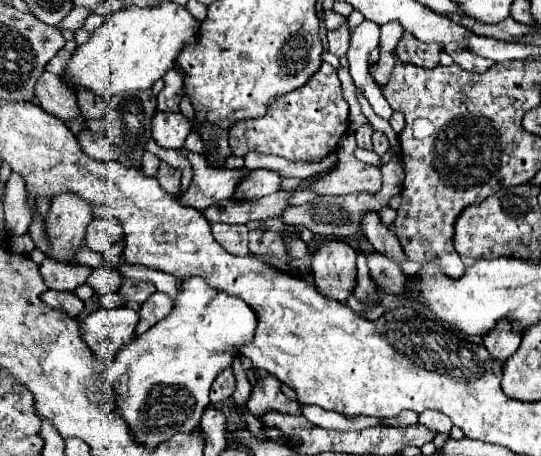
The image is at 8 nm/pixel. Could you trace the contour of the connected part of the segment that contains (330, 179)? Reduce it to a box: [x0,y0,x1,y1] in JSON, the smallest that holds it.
[312,131,382,195]

